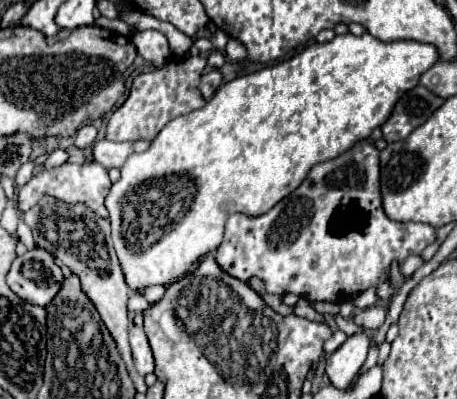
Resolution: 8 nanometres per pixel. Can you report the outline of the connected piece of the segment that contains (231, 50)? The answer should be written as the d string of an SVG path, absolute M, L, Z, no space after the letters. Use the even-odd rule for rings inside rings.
M230 38L225 47L226 56L229 60L237 61L247 58L246 48L234 38Z

